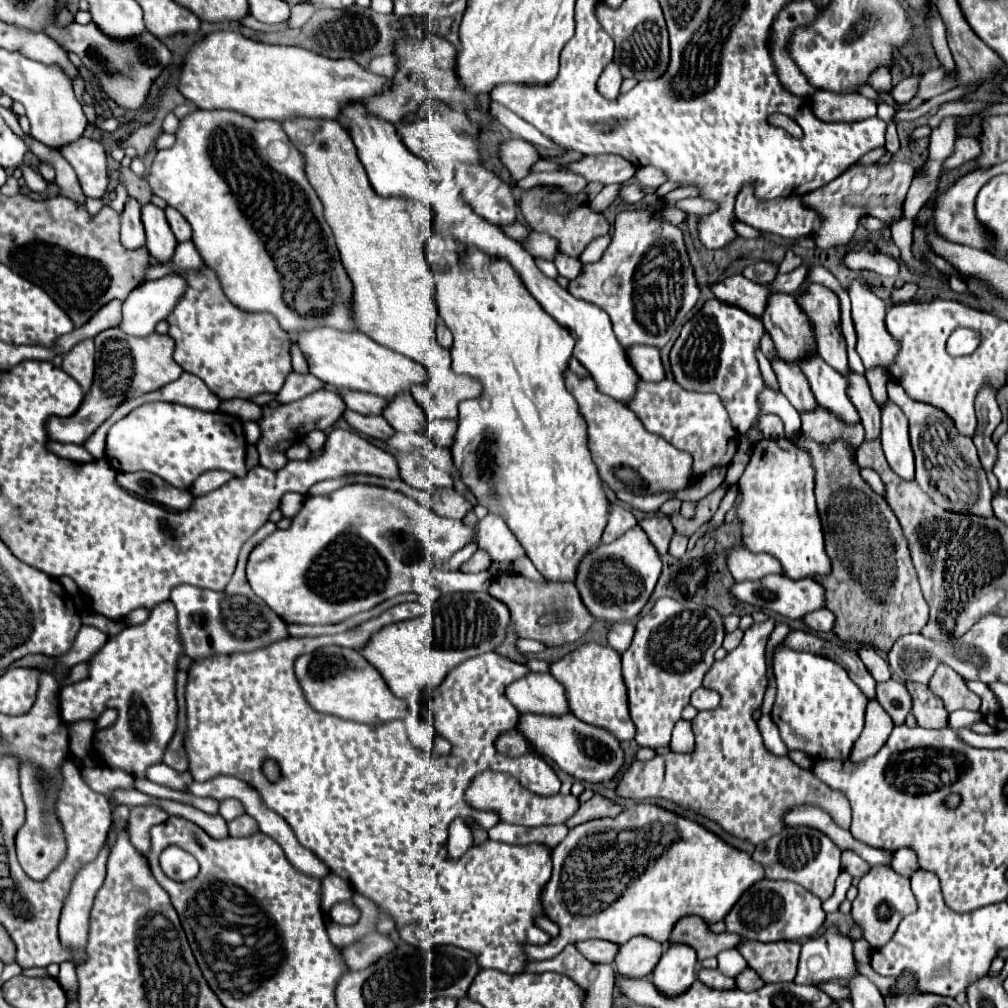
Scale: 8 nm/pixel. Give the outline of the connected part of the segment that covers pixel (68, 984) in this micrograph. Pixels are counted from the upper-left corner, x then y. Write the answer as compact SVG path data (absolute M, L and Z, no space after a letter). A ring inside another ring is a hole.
M61 962L61 972L57 978L59 978L63 990L77 992L77 976L75 976L75 964L73 962Z

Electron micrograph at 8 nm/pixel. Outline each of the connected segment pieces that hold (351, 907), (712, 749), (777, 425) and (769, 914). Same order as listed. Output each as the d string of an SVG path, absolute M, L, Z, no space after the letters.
M345 902L345 904L335 904L329 912L331 920L337 922L337 924L343 924L343 922L357 922L359 916L361 916L361 910L353 904L353 902Z
M769 618L765 622L753 624L749 630L745 630L743 642L729 652L723 660L717 660L711 670L705 674L703 686L717 690L721 694L721 704L715 710L699 712L693 718L693 732L695 732L695 750L689 754L665 754L655 756L653 760L641 762L635 760L633 766L623 774L617 792L625 798L643 800L643 798L669 798L677 802L679 806L691 808L711 820L715 820L723 830L731 832L737 838L745 838L753 844L761 844L781 832L785 828L783 816L795 808L795 806L817 806L829 812L833 822L839 828L849 828L851 824L851 808L849 802L835 790L827 788L821 780L817 780L809 770L803 770L799 766L793 766L793 762L787 756L773 756L765 748L761 734L757 730L757 722L751 716L755 708L761 706L763 694L765 694L765 646L775 628L775 620Z
M765 414L765 416L757 418L753 426L759 428L766 439L779 439L785 437L783 422L777 415Z
M767 878L753 884L741 896L741 900L733 906L733 910L725 916L725 924L729 932L735 932L747 940L759 940L759 942L797 940L797 938L817 936L823 922L825 922L825 912L817 896L803 890L803 886L795 882L767 880Z

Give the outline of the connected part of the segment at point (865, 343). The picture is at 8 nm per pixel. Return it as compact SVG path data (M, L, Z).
M855 280L849 286L849 296L851 296L851 308L853 308L851 310L853 312L853 322L855 322L855 330L857 330L857 354L861 356L867 370L883 368L889 376L889 368L893 366L893 360L897 360L897 352L899 352L901 344L897 344L897 340L893 336L889 336L889 330L885 328L887 306L861 280Z

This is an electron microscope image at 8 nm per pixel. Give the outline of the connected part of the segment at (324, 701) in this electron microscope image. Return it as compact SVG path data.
M325 646L311 654L303 654L295 662L295 674L305 692L305 698L317 712L371 724L405 718L407 714L405 700L391 694L383 676L379 676L377 668L373 668L359 650Z

